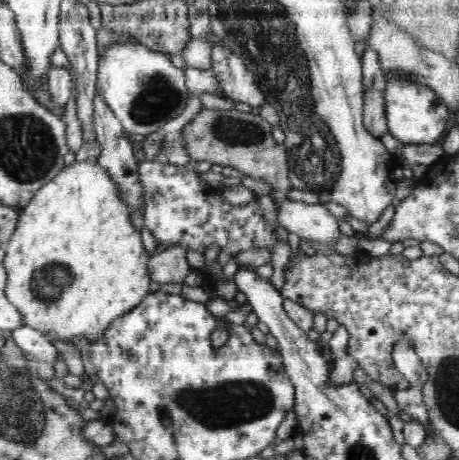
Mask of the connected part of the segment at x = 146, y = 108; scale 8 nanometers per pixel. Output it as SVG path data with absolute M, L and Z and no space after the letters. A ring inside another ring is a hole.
M125 41L108 45L99 53L96 91L116 114L127 133L144 136L158 131L165 123L178 117L187 106L190 94L185 83L184 70L175 67L166 54L152 51L140 43L132 44Z

